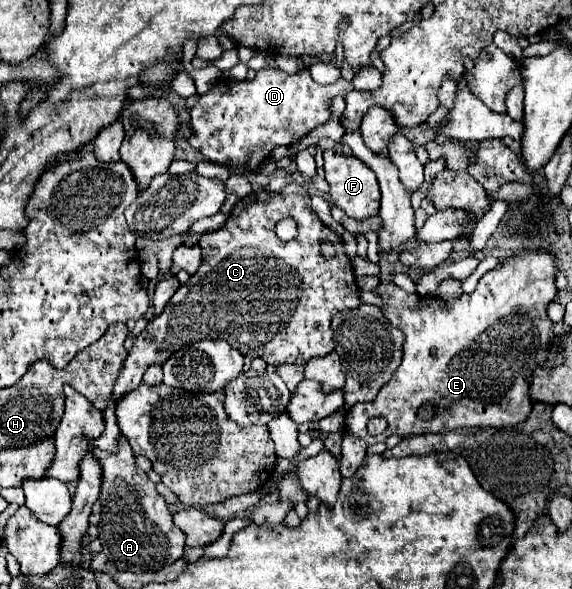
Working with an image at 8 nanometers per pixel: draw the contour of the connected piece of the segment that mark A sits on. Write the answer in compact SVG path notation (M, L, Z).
M121 436L117 452L103 452L91 448L91 452L103 464L103 490L101 490L101 520L99 540L103 552L117 566L117 570L129 572L155 572L167 564L173 564L183 556L185 536L181 528L173 524L167 502L155 490L155 484L143 470L135 466L133 450Z

